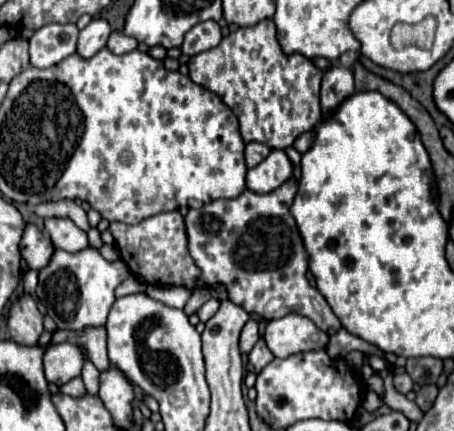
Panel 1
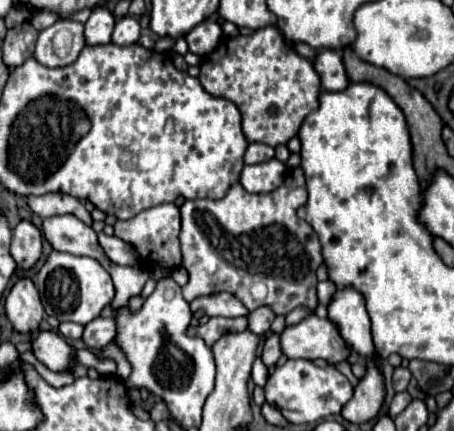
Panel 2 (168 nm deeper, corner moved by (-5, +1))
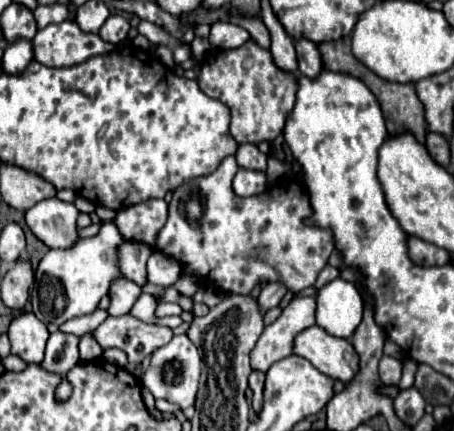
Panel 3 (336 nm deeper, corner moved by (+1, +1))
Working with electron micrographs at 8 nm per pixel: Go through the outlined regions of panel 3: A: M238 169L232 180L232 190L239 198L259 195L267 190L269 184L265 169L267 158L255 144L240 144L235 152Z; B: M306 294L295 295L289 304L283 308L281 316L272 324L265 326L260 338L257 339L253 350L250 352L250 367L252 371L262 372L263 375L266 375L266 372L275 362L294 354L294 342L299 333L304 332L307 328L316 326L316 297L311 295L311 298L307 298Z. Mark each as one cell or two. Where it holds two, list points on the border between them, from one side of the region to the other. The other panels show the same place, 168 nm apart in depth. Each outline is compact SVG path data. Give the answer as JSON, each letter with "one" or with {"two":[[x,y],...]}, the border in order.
{"A":{"two":[[238,167],[251,170],[264,171]]},"B":"one"}

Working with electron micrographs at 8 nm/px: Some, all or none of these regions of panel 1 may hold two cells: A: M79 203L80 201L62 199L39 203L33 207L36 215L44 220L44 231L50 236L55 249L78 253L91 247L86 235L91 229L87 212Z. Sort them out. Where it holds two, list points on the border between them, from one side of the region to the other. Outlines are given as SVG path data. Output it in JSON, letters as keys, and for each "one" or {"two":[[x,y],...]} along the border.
{"A":{"two":[[44,220],[47,217],[66,217],[85,232]]}}

